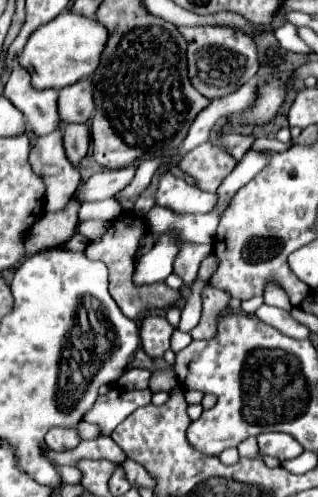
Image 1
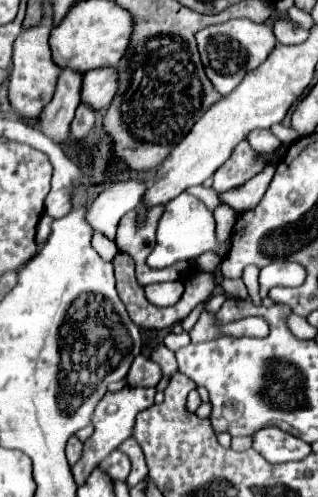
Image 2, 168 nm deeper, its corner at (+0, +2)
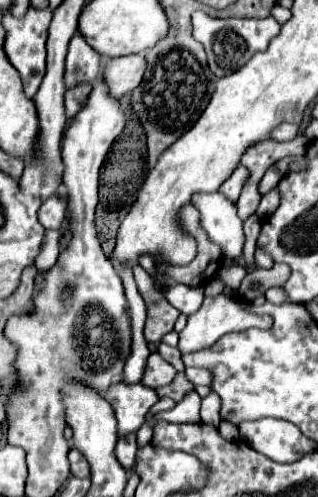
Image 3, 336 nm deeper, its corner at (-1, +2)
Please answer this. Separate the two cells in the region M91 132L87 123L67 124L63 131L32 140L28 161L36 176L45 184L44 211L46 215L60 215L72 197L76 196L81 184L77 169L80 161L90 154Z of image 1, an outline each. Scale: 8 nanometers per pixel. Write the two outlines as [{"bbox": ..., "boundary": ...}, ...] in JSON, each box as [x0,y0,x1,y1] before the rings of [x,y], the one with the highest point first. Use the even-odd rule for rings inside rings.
[{"bbox":[63,123,91,167],"boundary":[[[87,123],[67,124],[63,128],[63,148],[66,159],[78,167],[80,161],[90,154],[91,132]]]},{"bbox":[28,131,81,215],"boundary":[[[56,131],[48,136],[32,140],[28,161],[36,176],[41,177],[45,184],[44,211],[46,215],[60,215],[72,197],[76,196],[81,184],[81,176],[77,167],[66,159],[63,148],[63,131]]]}]

